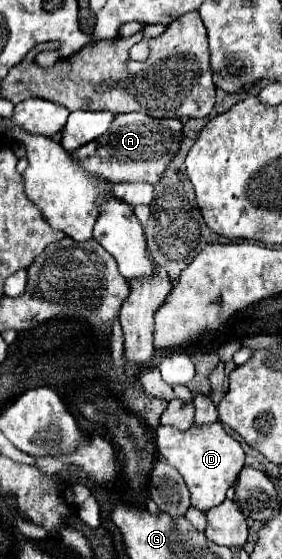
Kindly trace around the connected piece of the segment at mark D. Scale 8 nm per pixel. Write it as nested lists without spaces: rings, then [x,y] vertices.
[[[220,422],[192,426],[190,430],[174,430],[172,426],[158,426],[156,446],[160,456],[182,474],[190,490],[192,506],[202,512],[210,510],[212,506],[220,504],[226,498],[226,490],[234,486],[244,466],[242,446],[222,428]]]

